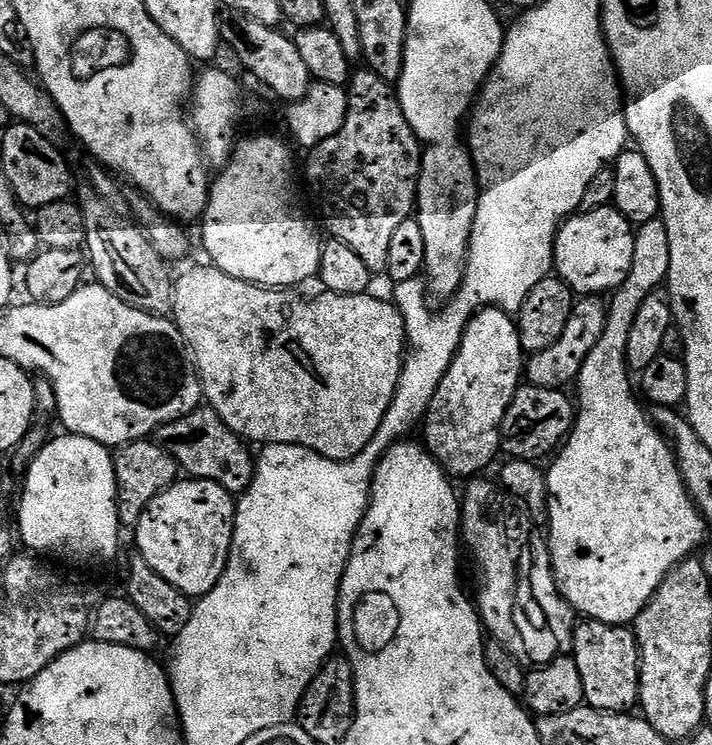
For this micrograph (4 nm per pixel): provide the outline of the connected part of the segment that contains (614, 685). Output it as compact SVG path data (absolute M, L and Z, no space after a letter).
M589 619L580 623L575 625L570 652L578 666L578 674L582 674L584 704L609 713L631 709L628 707L637 703L640 694L640 650L633 629Z

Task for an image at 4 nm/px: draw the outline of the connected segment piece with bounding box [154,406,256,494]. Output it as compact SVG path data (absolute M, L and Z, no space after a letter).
M201 406L195 412L162 425L154 434L154 443L159 448L165 448L175 458L177 465L183 471L184 468L188 471L185 473L189 477L218 482L218 486L233 494L247 493L256 473L253 453L248 453L249 445L230 431L219 414L207 406Z

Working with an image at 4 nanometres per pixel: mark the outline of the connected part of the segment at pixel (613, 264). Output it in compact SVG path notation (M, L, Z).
M605 206L589 212L577 211L560 225L560 233L556 235L554 246L554 272L563 280L577 297L599 297L599 292L612 294L626 282L630 274L631 263L634 262L634 246L636 233L634 225L616 207Z

